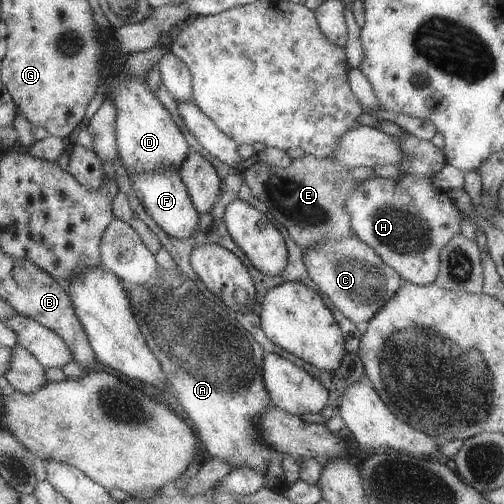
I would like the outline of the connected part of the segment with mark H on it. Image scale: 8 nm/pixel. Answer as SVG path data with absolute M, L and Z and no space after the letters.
M404 131L402 137L393 136L393 140L403 154L396 167L401 173L401 178L395 181L374 177L359 181L359 186L345 198L343 206L349 214L353 234L367 244L383 264L397 272L403 281L419 286L431 285L439 270L439 252L449 242L449 238L460 234L459 226L465 216L459 214L459 209L449 200L446 191L433 186L429 179L434 170L446 164L442 150L435 147L431 141L415 138L413 134Z

